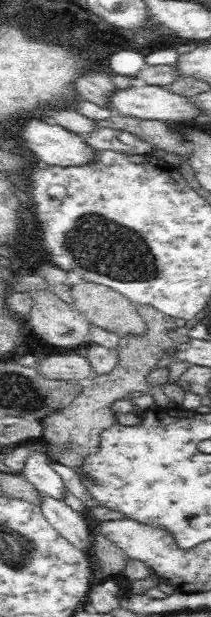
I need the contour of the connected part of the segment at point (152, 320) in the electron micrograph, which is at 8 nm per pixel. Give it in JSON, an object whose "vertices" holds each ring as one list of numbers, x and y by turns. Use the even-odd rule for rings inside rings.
{"vertices":[[138,304,137,309,147,323,146,333,140,336,128,335,121,339,116,345,117,362,110,373,92,377,87,383,84,383,83,391,74,397,64,410,42,420,42,440,48,443,67,443,67,445,71,443,73,445,73,449,66,454,55,454,52,458,60,464,71,467,79,476,86,477,82,463,86,457,98,450,101,433,118,423,114,411,116,401,129,397,130,393,134,391,139,391,142,394,152,395,154,408,168,409,168,405,173,403,164,395,160,386,150,385,146,376,154,371,156,365,160,365,160,359,166,358,168,351,176,345,168,336,177,328,174,318,156,311,149,305]]}

